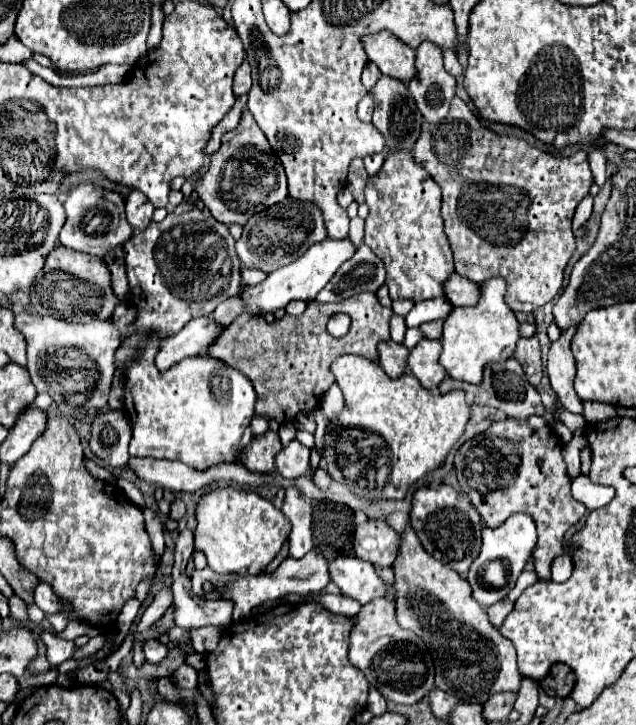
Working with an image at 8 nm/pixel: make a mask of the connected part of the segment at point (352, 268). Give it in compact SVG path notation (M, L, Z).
M362 244L356 254L346 260L332 280L318 292L318 302L340 302L350 296L356 296L358 292L376 292L386 278L384 264L376 254Z

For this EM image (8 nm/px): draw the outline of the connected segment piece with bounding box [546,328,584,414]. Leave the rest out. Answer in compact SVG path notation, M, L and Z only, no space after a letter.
M568 328L560 334L556 342L552 342L550 354L548 354L548 366L546 372L550 376L552 390L558 396L558 402L576 414L582 414L582 400L578 398L576 390L572 388L572 374L576 374L576 364L574 356L570 352L570 340L574 336L576 328Z

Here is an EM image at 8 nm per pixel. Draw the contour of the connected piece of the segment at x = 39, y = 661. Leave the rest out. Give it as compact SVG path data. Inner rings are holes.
M36 656L36 658L30 662L30 666L28 666L28 670L30 670L32 674L46 674L50 668L52 668L52 666L50 666L50 662L46 660L46 656Z

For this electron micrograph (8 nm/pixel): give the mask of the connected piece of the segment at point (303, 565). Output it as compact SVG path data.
M310 550L304 558L296 560L296 558L286 558L274 574L260 574L260 576L216 576L216 572L212 572L208 566L202 570L194 570L192 572L192 590L196 596L204 596L202 584L210 580L216 586L216 596L220 598L230 598L234 602L234 620L240 622L244 618L248 618L250 610L254 606L260 606L268 600L276 600L282 598L286 594L314 594L324 590L330 584L330 572L328 572L328 562L322 554L318 554L316 550Z

